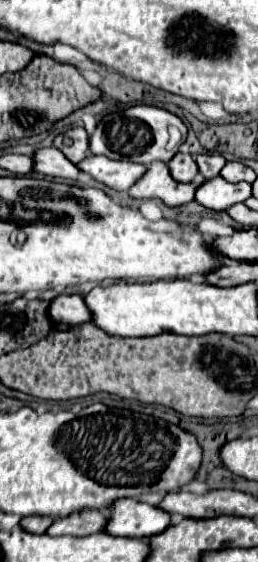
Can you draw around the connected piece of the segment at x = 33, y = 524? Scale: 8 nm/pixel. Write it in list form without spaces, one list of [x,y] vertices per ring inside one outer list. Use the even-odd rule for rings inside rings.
[[[32,515],[32,517],[24,517],[22,523],[20,523],[20,527],[22,527],[24,531],[28,531],[28,533],[36,533],[36,535],[40,535],[40,533],[46,533],[46,529],[48,529],[52,523],[54,523],[52,517]]]

